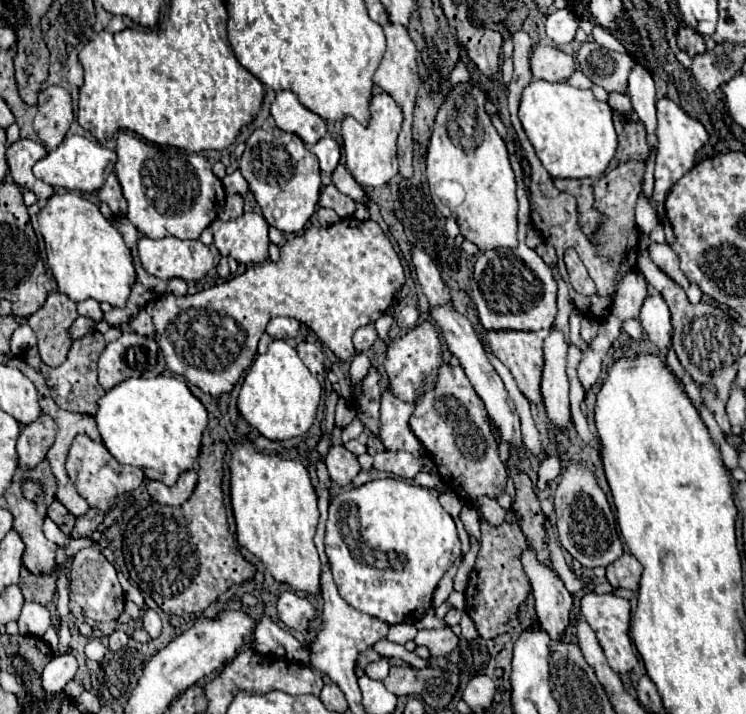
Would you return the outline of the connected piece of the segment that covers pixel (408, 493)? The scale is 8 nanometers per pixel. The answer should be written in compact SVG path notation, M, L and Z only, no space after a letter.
M378 479L362 487L346 489L330 501L326 555L338 593L350 607L388 625L416 623L432 607L432 593L438 581L460 557L460 539L454 519L438 503L438 491L400 479Z

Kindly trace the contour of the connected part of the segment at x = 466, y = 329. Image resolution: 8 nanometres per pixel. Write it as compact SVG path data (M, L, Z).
M450 303L444 305L444 307L432 307L430 313L432 313L436 325L438 325L440 331L442 331L442 337L444 337L446 347L450 349L452 355L456 355L456 357L460 359L460 365L464 367L464 371L466 371L466 375L468 375L468 379L470 379L470 383L472 383L476 395L484 401L486 411L488 411L488 417L490 417L490 421L494 423L494 427L498 429L500 439L502 439L504 443L508 443L510 449L516 449L516 451L518 451L518 453L516 453L516 455L518 455L518 461L526 459L526 449L524 449L524 441L522 441L522 433L520 433L520 417L518 417L518 413L516 413L514 401L510 399L508 391L504 389L504 383L502 383L500 375L496 373L496 369L494 369L492 363L488 361L488 357L486 357L486 353L484 353L484 347L482 347L482 343L478 341L478 337L476 337L476 333L474 333L472 323L470 323L462 313L458 313Z

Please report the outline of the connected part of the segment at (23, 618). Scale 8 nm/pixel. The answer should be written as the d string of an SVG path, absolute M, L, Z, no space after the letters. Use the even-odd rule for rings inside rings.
M34 601L32 603L24 603L24 609L22 609L20 619L18 619L20 635L42 637L50 625L52 625L50 611L44 605L34 603Z

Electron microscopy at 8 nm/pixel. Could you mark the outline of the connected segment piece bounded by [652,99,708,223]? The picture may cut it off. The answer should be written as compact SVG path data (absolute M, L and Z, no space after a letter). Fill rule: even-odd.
M660 99L658 101L658 155L656 155L656 171L654 171L654 193L652 201L656 205L658 215L662 217L664 223L668 223L664 201L672 189L672 185L696 165L696 155L698 151L708 143L708 133L704 125L696 119L692 119L682 107L678 107L672 99Z

